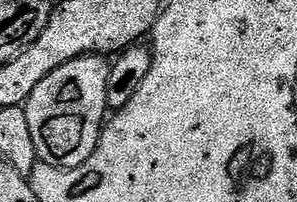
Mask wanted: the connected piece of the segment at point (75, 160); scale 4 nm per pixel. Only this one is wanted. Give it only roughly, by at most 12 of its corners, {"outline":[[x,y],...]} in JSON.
{"outline":[[77,57],[25,111],[39,158],[92,155],[108,117],[111,62]]}

